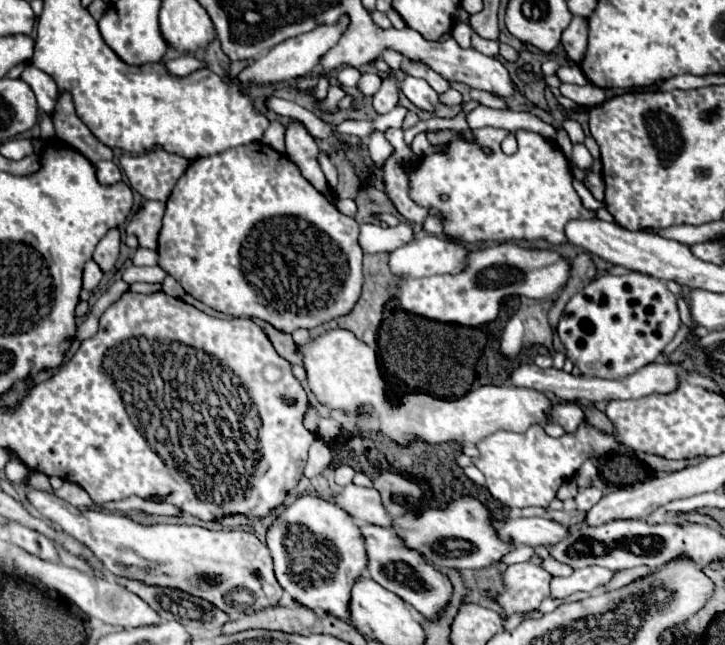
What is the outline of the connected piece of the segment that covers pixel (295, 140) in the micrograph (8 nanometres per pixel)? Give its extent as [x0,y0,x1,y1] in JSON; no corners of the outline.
[285,123,329,193]

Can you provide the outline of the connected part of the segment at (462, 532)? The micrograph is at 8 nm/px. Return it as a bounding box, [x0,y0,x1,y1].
[391,497,513,569]

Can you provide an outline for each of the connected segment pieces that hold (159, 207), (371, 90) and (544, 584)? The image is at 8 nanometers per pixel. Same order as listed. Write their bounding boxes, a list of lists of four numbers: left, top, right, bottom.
[[127,201,165,249],[357,73,382,97],[493,555,551,617]]

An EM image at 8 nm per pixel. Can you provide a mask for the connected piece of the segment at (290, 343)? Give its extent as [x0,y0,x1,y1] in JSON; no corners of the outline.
[255,319,301,365]

